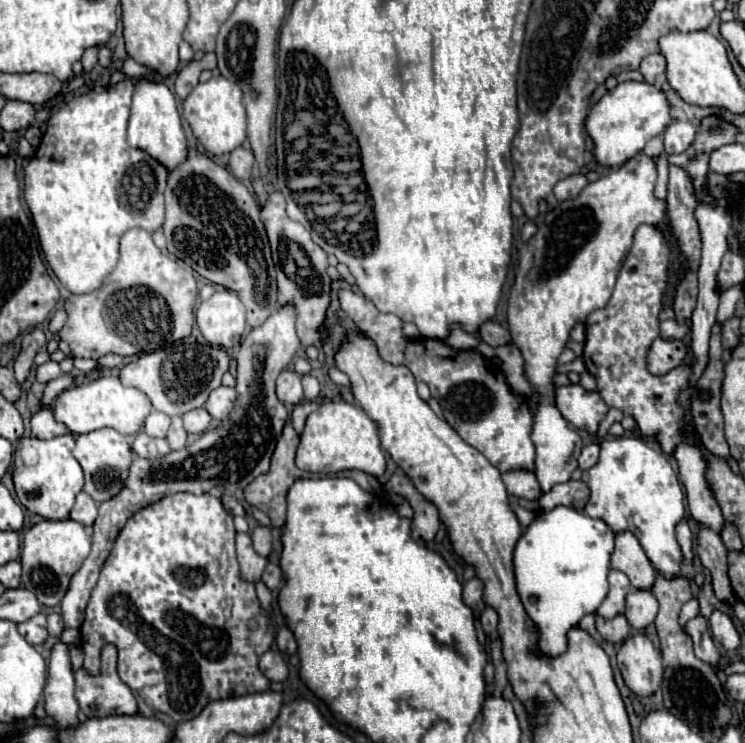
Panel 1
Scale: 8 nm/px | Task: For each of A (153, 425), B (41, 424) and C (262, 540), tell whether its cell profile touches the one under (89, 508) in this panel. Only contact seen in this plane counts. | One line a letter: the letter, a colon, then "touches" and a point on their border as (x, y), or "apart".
A: apart
B: apart
C: apart

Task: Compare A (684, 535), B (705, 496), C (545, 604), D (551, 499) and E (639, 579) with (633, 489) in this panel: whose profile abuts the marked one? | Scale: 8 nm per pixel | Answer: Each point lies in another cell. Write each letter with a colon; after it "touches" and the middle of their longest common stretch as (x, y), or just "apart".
A: touches (676, 539)
B: touches (679, 479)
C: touches (600, 520)
D: touches (586, 484)
E: touches (640, 546)

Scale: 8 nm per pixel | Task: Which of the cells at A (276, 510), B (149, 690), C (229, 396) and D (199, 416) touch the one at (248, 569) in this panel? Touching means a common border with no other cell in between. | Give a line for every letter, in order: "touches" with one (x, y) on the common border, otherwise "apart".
A: apart
B: touches (238, 563)
C: apart
D: apart

